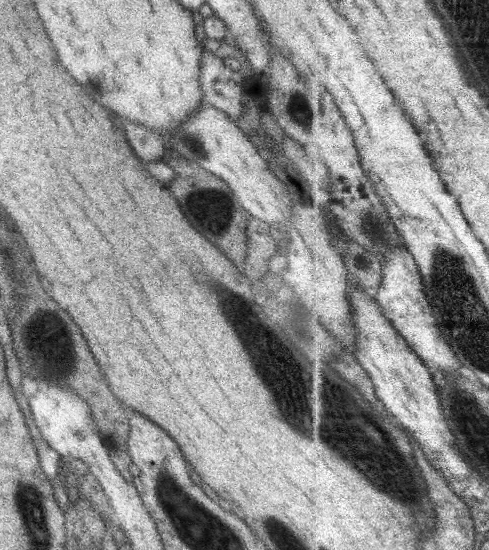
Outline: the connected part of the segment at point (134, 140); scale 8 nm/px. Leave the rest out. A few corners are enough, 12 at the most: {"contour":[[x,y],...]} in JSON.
{"contour":[[125,122],[127,140],[141,162],[166,159],[163,139],[144,126]]}

